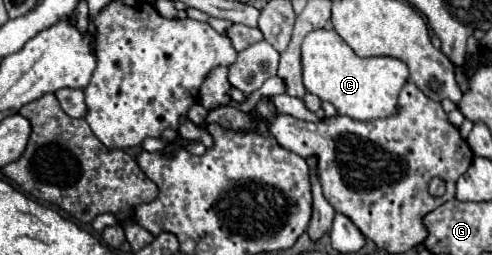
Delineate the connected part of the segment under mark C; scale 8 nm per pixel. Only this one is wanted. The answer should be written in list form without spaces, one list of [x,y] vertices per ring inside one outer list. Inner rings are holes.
[[[315,29],[301,45],[303,85],[321,101],[329,101],[337,113],[357,121],[389,117],[397,111],[397,95],[403,89],[409,73],[407,65],[395,57],[359,57],[339,37],[335,29]]]

